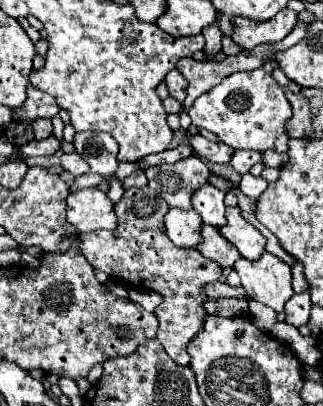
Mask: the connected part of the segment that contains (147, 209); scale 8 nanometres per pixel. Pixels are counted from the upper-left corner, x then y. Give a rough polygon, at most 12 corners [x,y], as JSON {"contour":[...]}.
{"contour":[[150,188],[114,204],[116,230],[78,250],[128,288],[152,290],[156,338],[176,364],[202,330],[204,292],[180,288],[168,204]]}

